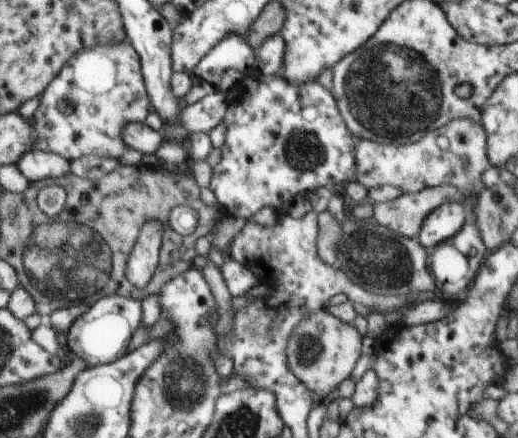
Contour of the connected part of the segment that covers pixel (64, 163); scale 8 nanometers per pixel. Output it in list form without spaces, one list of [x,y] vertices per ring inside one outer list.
[[[29,150],[16,163],[19,171],[30,179],[31,183],[37,180],[60,178],[70,172],[70,161],[59,154]]]

